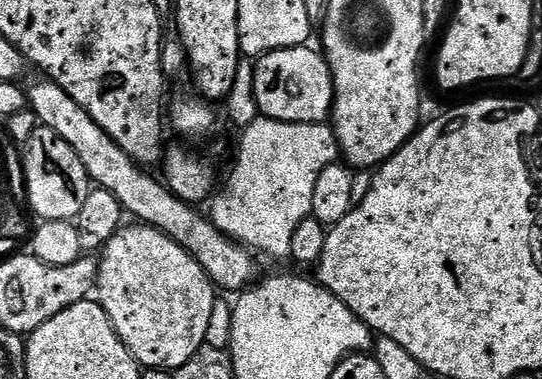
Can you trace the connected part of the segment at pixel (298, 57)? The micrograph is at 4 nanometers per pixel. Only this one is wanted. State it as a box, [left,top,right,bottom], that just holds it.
[254,45,335,122]

